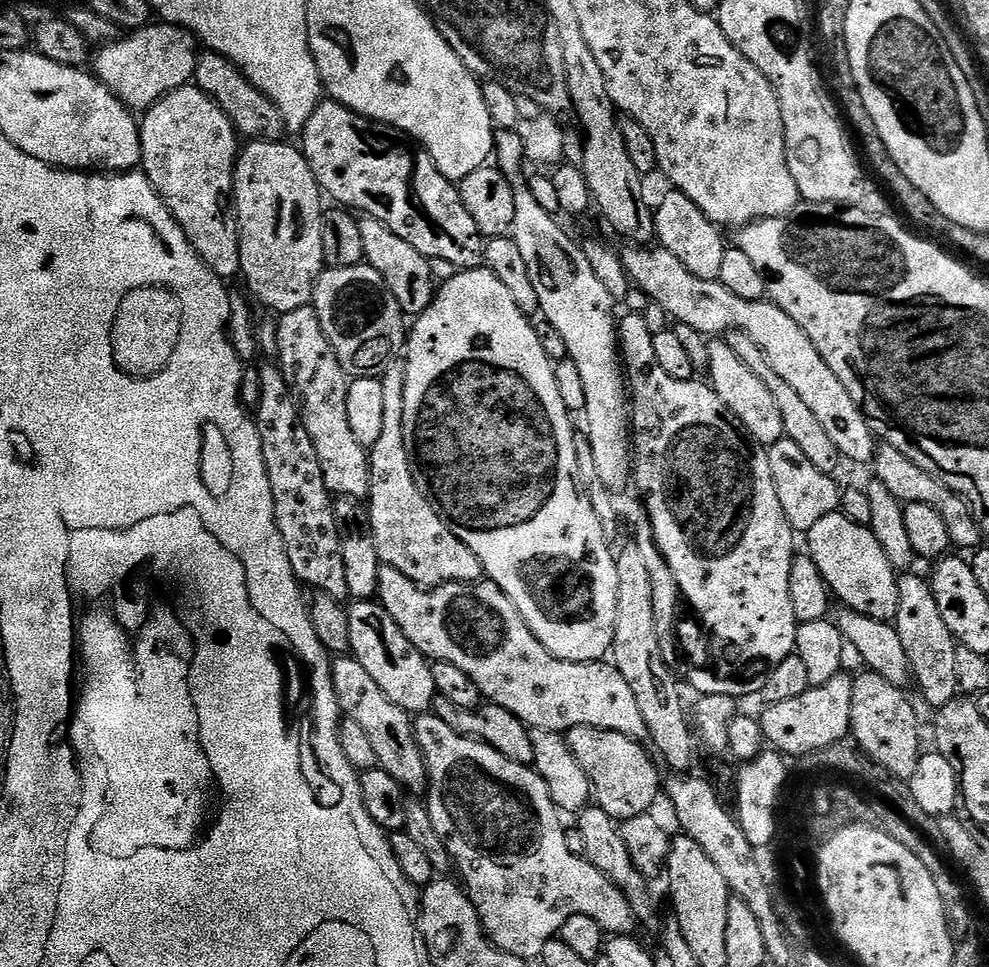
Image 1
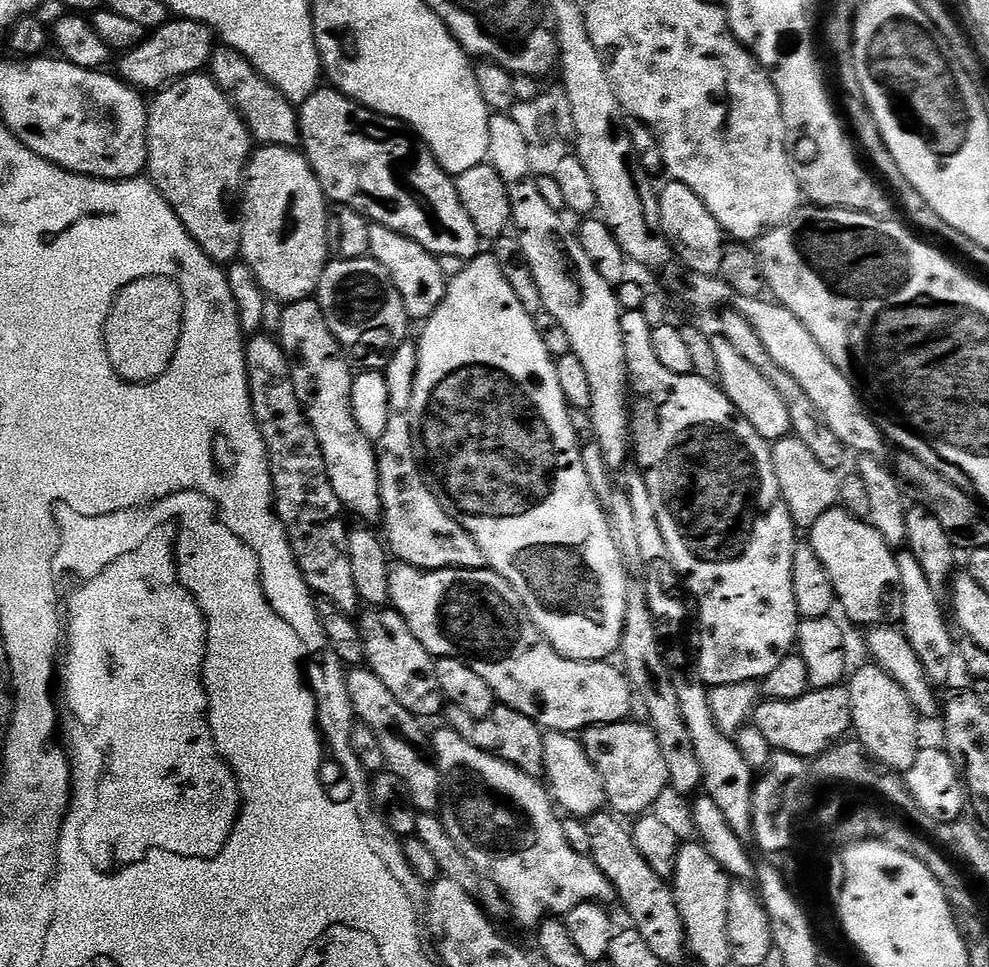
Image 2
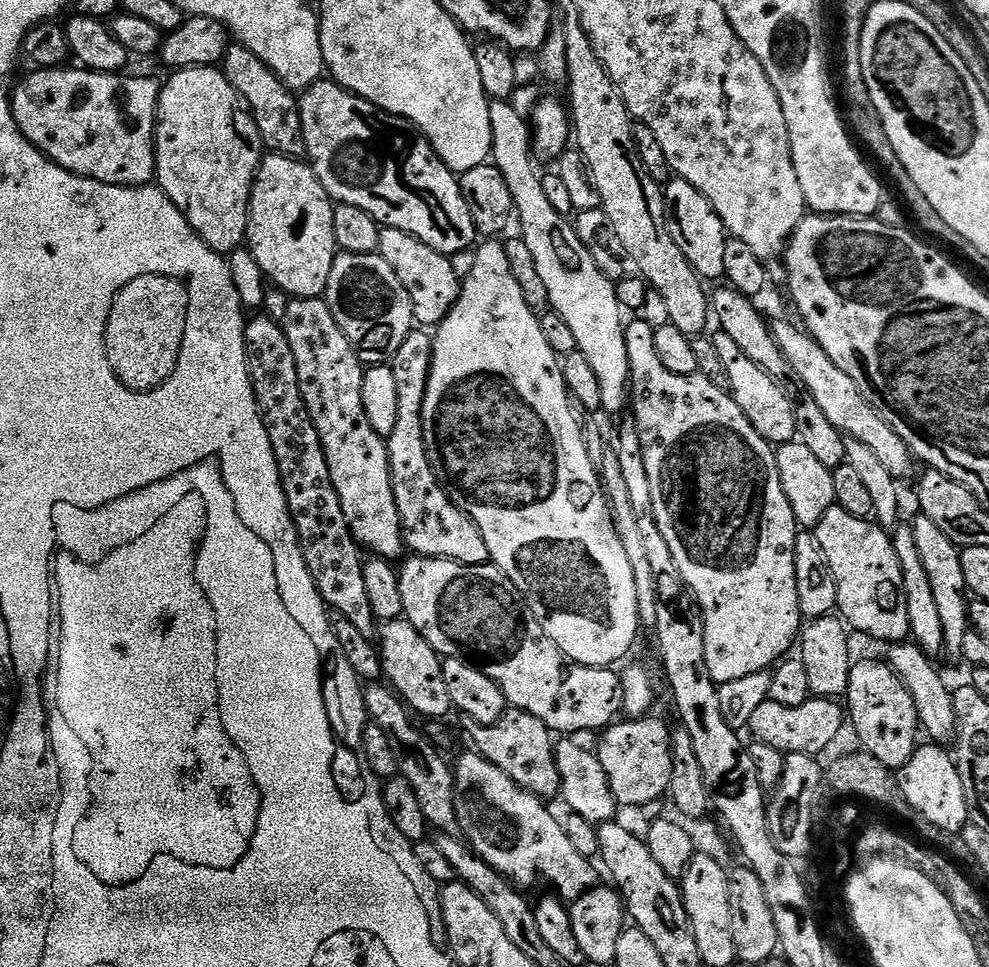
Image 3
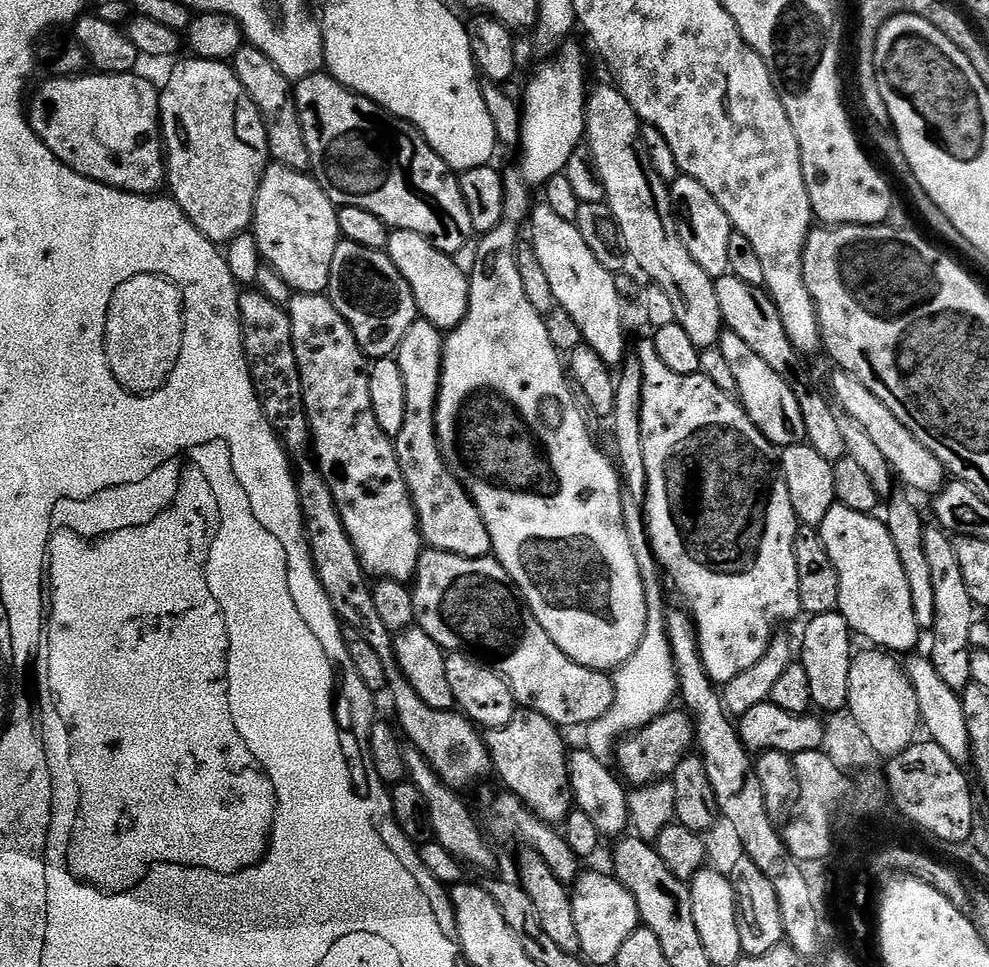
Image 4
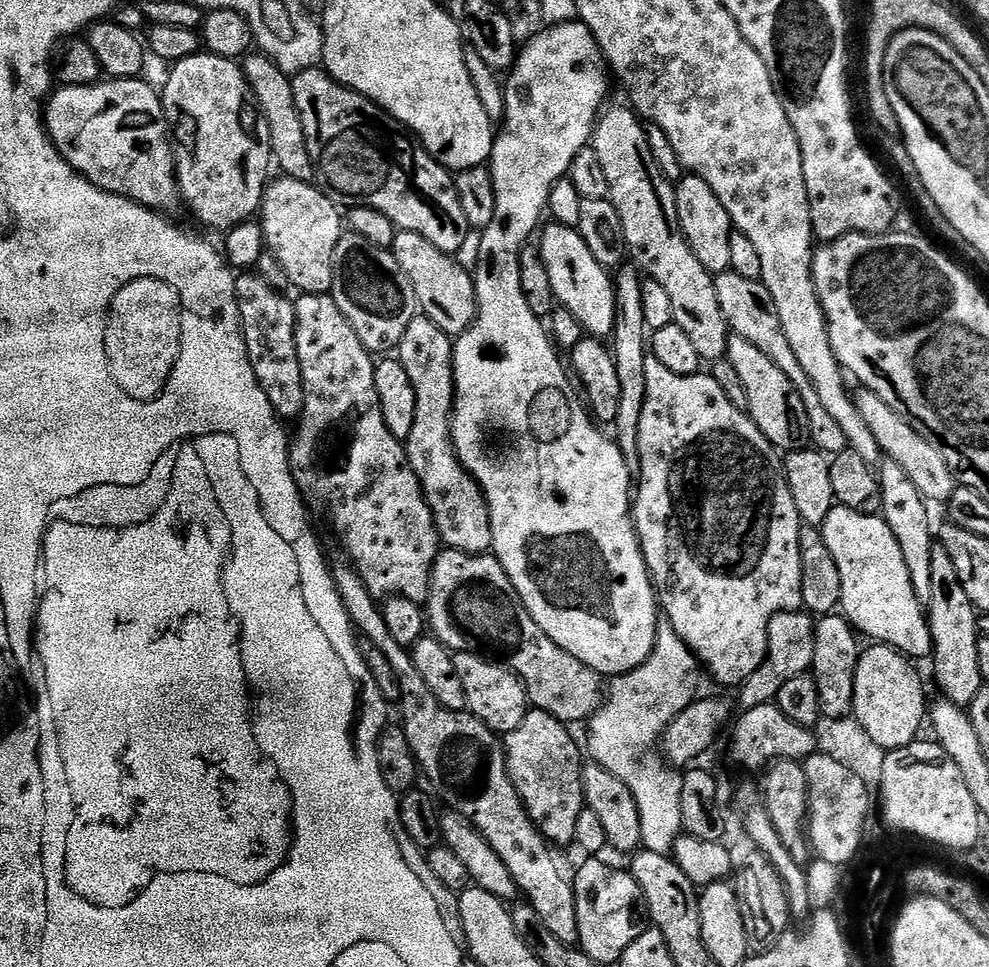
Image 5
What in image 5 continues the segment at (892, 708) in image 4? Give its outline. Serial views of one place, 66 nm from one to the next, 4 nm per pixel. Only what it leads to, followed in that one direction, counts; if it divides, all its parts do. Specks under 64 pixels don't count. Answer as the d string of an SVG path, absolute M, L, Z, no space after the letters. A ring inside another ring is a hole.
M873 643L856 657L854 690L852 694L852 711L862 729L870 734L874 742L885 750L901 748L912 744L921 735L920 727L926 724L926 700L924 704L924 686L911 659L904 653L896 651L889 644Z

